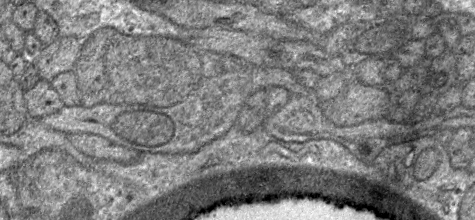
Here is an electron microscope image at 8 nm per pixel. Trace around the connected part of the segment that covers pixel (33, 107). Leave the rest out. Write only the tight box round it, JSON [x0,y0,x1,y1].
[24,79,64,118]

